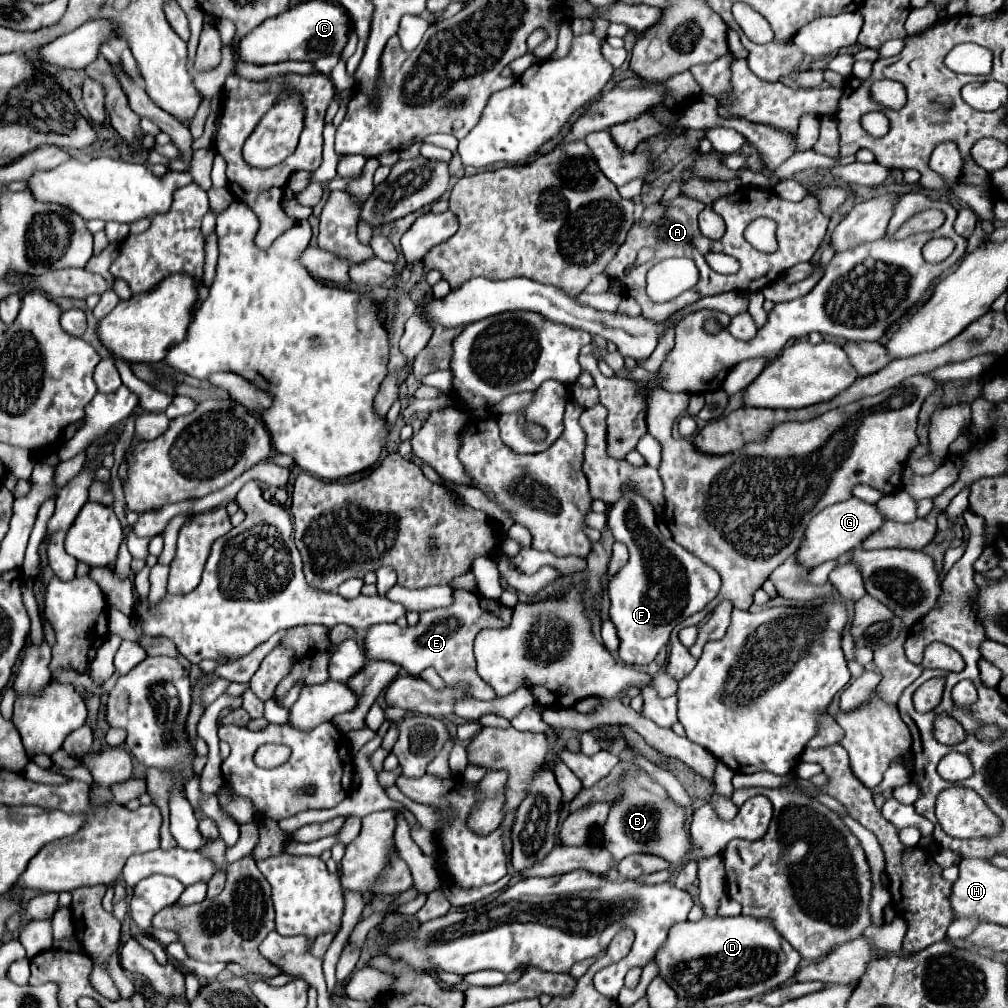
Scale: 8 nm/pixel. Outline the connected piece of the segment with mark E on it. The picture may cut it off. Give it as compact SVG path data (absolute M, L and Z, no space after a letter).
M454 590L454 602L448 608L434 608L420 612L420 620L416 626L400 628L398 624L380 624L372 626L366 634L366 656L368 658L384 658L396 662L408 674L418 676L424 668L432 666L446 684L464 680L468 682L468 692L476 700L494 700L496 692L476 674L476 660L472 652L472 644L480 628L488 626L508 626L512 608L504 606L498 600L488 600L480 594Z

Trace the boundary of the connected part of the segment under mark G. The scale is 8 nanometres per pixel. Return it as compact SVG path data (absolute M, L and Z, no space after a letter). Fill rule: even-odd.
M848 498L844 502L832 504L828 508L824 508L820 514L816 514L816 518L812 518L812 524L808 524L808 534L800 546L798 552L798 562L804 568L816 568L822 562L840 558L842 554L846 554L848 550L854 550L858 546L862 546L862 542L874 534L876 530L882 528L882 524L886 522L884 514L878 510L876 504L868 504L862 502L858 498Z

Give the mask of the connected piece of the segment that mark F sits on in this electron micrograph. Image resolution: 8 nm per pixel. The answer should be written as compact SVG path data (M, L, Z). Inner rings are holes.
M626 494L610 506L608 528L630 550L628 564L608 584L610 620L620 638L618 656L624 664L650 664L660 648L668 644L672 628L716 598L720 576L672 538L666 540L660 534L654 508L640 494Z

